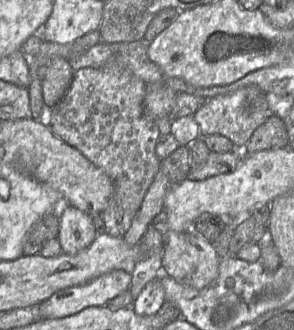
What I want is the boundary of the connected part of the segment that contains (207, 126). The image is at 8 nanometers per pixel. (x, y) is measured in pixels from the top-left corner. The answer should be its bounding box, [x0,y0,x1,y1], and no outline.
[193,85,272,149]

